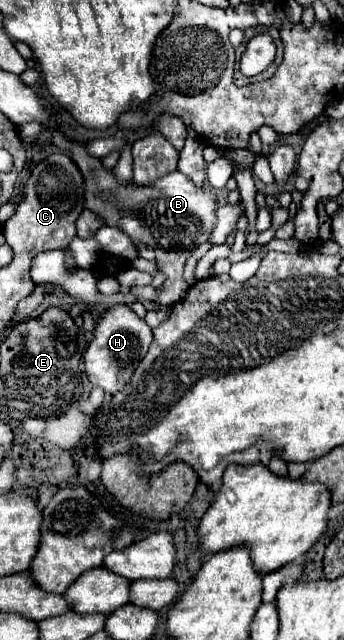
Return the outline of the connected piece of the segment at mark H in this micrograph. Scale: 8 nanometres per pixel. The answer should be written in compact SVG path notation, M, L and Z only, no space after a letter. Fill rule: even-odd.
M112 306L108 308L94 330L94 338L84 354L84 364L86 364L86 374L92 386L102 386L106 394L116 394L128 384L128 378L132 376L132 370L136 364L144 358L148 352L148 346L152 342L152 330L150 326L140 320L130 306Z

